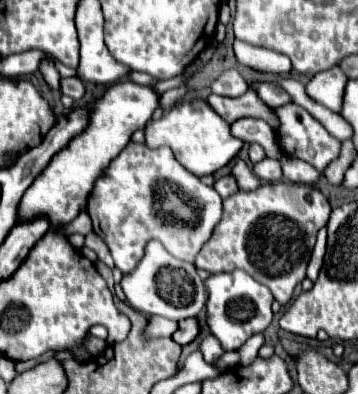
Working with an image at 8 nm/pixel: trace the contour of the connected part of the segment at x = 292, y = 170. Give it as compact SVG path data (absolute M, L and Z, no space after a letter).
M282 155L280 163L282 163L282 171L284 171L284 179L286 181L294 181L294 183L316 183L318 177L320 177L320 171L312 169L302 159Z

